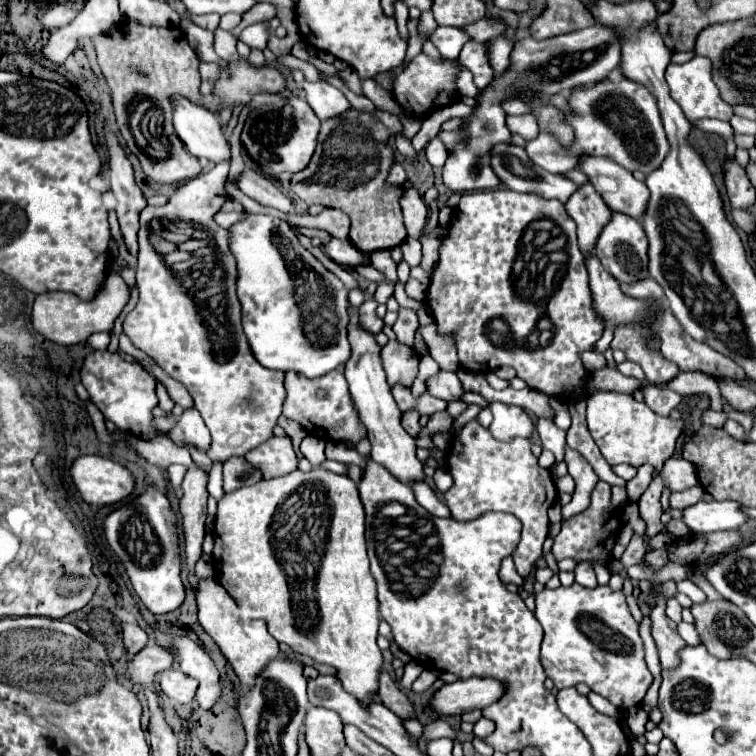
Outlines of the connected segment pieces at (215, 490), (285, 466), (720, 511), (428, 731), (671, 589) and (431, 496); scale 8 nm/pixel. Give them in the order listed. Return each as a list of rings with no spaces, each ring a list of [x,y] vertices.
[[[222,464],[212,466],[210,482],[208,482],[208,492],[210,492],[212,498],[222,500],[222,496],[224,496],[224,490],[222,490]]]
[[[274,436],[272,440],[268,440],[268,444],[260,444],[260,448],[248,452],[246,460],[262,472],[264,480],[290,474],[298,468],[298,458],[288,436]]]
[[[732,500],[724,502],[696,502],[682,510],[682,522],[696,534],[710,534],[716,530],[736,530],[748,520],[740,512],[740,504]]]
[[[442,718],[432,720],[430,724],[426,724],[426,726],[424,726],[422,738],[418,738],[418,746],[420,746],[420,750],[422,750],[422,752],[426,752],[426,744],[428,744],[430,740],[444,738],[444,736],[448,736],[448,738],[452,738],[452,740],[456,738],[456,736],[454,736],[452,726],[450,726],[446,720],[442,720]]]
[[[658,586],[654,588],[656,606],[650,612],[652,618],[652,636],[658,646],[660,664],[664,668],[676,668],[676,652],[686,646],[686,642],[676,632],[676,622],[666,616],[666,602],[676,596],[676,586]]]
[[[424,480],[412,482],[412,490],[414,490],[416,500],[418,500],[432,516],[442,516],[442,518],[448,518],[448,516],[450,516],[448,506],[438,500],[438,496],[434,494],[434,490],[432,490]]]

